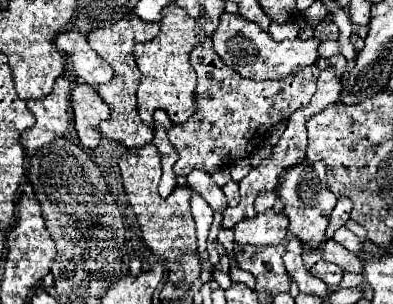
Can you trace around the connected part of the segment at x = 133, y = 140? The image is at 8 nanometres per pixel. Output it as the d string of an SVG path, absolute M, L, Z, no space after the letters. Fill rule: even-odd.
M129 13L121 21L117 21L115 25L103 27L103 29L95 29L95 31L91 31L87 35L87 41L89 41L91 49L97 55L101 55L115 71L113 79L107 85L99 85L97 87L101 99L109 105L109 111L111 111L111 117L101 123L101 133L105 137L111 137L111 139L113 139L113 133L115 133L115 139L125 143L129 149L139 149L139 147L143 147L143 145L153 141L153 129L147 123L143 123L139 119L139 113L137 113L135 93L137 93L137 87L139 87L141 71L137 69L137 63L133 59L133 47L135 47L135 43L153 39L157 33L159 33L159 23L145 23L135 13Z

